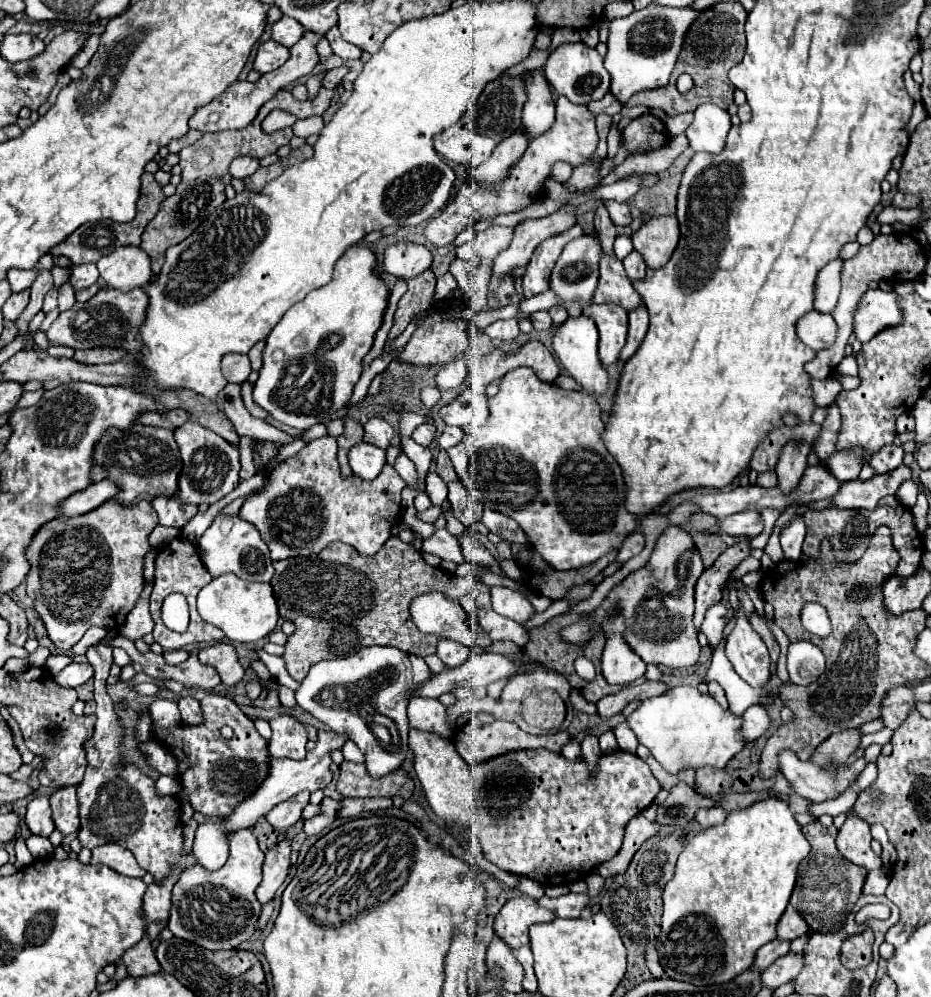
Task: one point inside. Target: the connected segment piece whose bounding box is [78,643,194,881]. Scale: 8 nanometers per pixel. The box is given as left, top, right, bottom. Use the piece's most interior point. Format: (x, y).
(118, 804)

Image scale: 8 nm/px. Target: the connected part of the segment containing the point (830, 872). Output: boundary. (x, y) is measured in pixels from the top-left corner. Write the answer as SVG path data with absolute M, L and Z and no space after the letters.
M812 821L802 827L802 833L808 839L812 849L810 849L810 855L798 865L798 881L790 897L790 905L794 905L802 913L810 929L818 933L838 931L838 927L842 925L842 919L850 913L850 909L862 895L862 885L868 871L864 867L850 863L838 853L834 843L838 829L834 825L822 827L820 821Z

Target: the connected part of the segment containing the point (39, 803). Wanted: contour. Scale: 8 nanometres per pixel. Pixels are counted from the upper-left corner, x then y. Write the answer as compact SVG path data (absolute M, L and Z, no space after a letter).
M34 797L28 807L26 807L26 825L30 829L32 835L40 835L40 837L50 837L50 833L54 831L54 821L52 821L52 813L50 813L50 803L48 797Z

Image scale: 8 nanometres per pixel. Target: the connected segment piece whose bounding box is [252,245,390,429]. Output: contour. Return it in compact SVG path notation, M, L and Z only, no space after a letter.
M352 245L336 261L332 281L320 289L314 289L306 299L294 303L284 315L282 321L272 329L266 339L266 349L262 353L264 365L260 377L254 383L252 399L258 407L268 411L276 421L286 423L296 429L310 429L316 423L328 423L334 415L348 403L356 381L362 375L362 359L370 351L376 331L382 325L384 311L388 307L390 289L374 271L376 255L368 247Z

